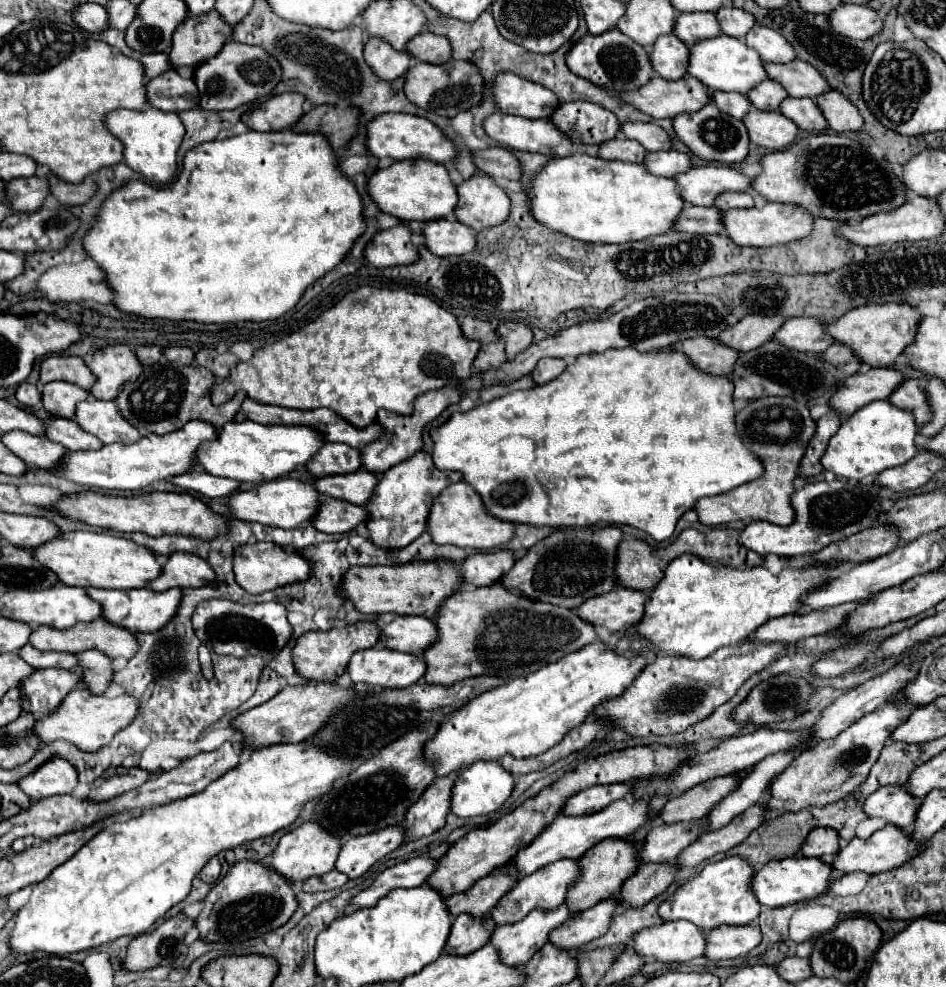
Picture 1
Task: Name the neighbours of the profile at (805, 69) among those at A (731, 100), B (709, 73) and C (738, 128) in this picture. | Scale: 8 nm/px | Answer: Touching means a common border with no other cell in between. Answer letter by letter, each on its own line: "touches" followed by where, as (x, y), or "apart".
A: apart
B: touches (766, 71)
C: apart

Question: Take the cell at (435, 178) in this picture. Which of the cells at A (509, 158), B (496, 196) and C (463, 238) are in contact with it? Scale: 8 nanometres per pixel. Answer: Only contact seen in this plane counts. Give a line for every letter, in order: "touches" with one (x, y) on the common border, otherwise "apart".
A: apart
B: touches (458, 199)
C: touches (439, 217)

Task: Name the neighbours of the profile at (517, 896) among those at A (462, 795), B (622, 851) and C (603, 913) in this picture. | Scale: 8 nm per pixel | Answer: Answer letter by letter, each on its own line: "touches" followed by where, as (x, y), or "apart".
A: apart
B: touches (576, 881)
C: apart

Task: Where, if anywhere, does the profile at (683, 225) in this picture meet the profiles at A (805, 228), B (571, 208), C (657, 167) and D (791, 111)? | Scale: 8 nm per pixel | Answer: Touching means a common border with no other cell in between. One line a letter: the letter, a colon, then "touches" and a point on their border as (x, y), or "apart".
A: touches (722, 222)
B: touches (677, 217)
C: apart
D: apart

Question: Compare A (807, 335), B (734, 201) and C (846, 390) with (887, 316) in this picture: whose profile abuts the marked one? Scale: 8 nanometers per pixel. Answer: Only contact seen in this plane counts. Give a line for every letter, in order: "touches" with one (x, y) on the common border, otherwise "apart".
A: touches (829, 334)
B: apart
C: touches (881, 366)

